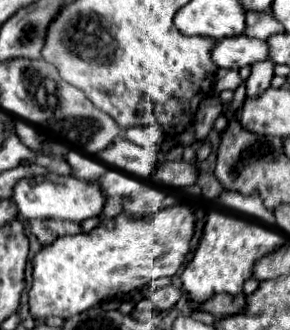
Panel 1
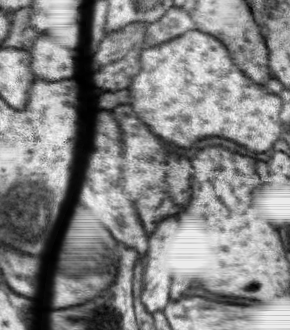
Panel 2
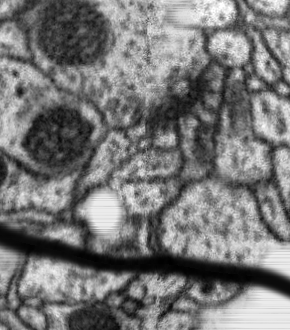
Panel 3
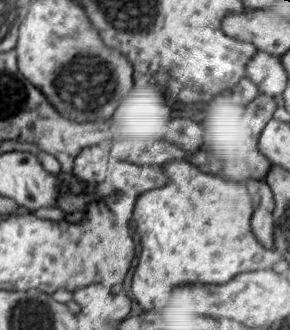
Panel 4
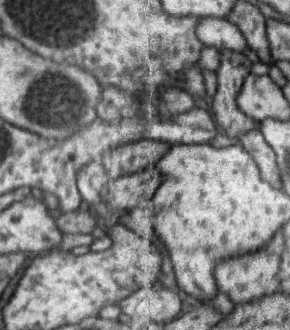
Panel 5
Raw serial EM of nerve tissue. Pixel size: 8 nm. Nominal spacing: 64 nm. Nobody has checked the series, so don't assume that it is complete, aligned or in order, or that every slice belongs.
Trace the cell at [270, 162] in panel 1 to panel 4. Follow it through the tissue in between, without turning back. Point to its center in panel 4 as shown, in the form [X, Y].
[243, 160]

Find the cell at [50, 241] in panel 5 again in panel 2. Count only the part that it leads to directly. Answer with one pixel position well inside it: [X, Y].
[154, 288]

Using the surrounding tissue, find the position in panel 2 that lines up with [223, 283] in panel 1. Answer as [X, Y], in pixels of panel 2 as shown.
[272, 108]

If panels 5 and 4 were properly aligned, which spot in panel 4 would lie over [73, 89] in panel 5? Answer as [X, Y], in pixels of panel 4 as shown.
[108, 74]

